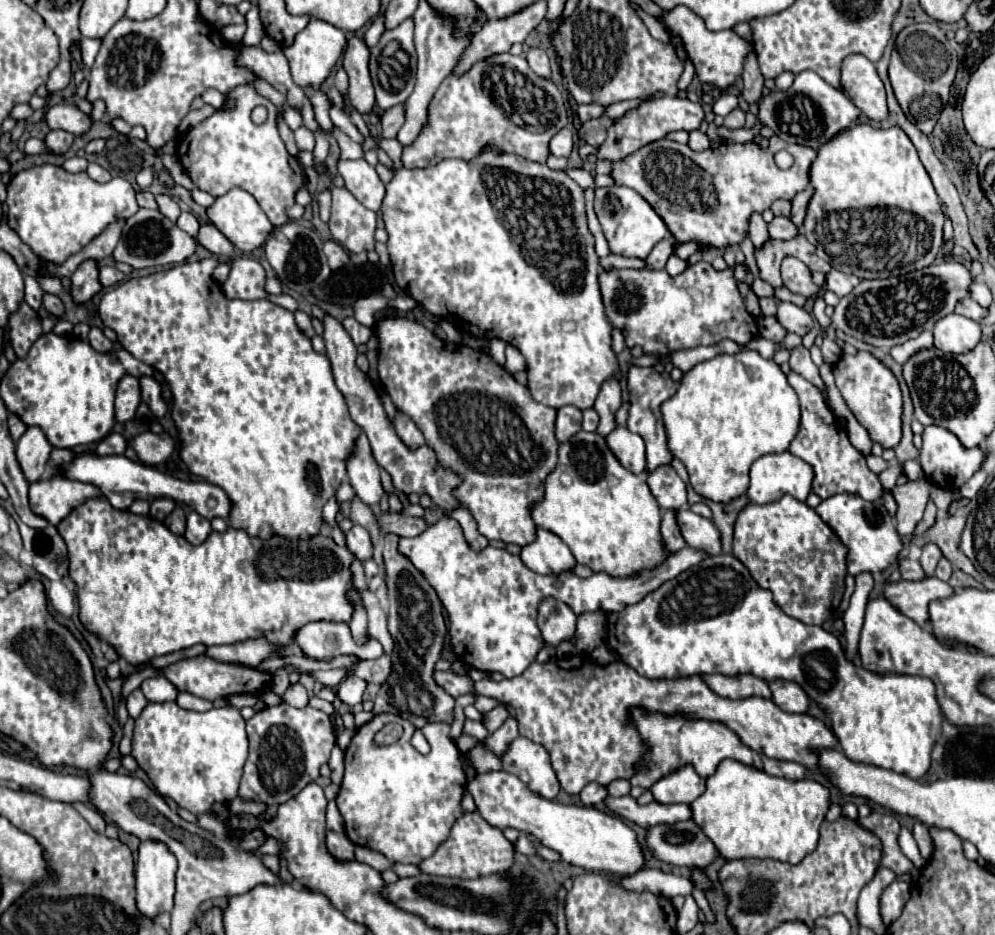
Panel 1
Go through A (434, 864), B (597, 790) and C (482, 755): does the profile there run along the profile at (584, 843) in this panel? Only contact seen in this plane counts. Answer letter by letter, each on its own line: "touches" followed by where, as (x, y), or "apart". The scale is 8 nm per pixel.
A: touches (488, 821)
B: touches (586, 805)
C: touches (489, 771)

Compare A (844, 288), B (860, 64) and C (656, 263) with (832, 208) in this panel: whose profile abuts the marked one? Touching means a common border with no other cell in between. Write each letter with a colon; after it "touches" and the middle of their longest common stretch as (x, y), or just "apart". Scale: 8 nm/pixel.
A: touches (847, 273)
B: touches (873, 123)
C: apart

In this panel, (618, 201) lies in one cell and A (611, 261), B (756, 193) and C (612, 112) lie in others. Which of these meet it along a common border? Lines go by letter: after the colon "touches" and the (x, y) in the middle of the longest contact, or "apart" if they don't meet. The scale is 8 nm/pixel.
A: touches (628, 257)
B: touches (647, 202)
C: apart

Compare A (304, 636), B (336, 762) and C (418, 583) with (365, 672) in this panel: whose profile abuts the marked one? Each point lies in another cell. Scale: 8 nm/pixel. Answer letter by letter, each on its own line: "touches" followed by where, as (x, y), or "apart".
A: touches (370, 658)
B: apart
C: touches (388, 676)

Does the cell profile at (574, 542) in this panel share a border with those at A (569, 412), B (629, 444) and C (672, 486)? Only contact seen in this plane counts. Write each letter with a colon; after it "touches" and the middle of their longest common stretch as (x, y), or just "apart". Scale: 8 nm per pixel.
A: touches (571, 437)
B: touches (619, 461)
C: touches (652, 493)

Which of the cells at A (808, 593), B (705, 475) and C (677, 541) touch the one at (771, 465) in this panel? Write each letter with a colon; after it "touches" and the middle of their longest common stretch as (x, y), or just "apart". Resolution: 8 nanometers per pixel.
A: touches (778, 499)
B: touches (756, 459)
C: apart

